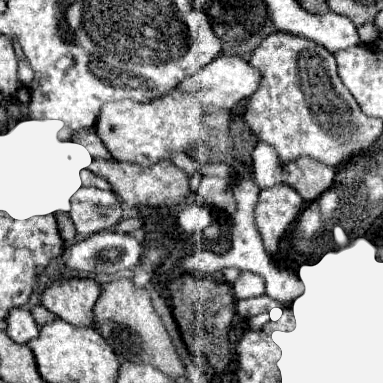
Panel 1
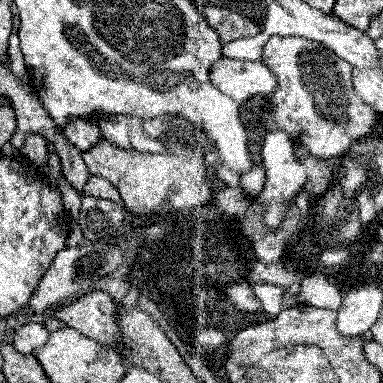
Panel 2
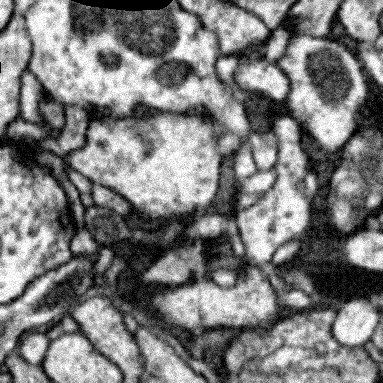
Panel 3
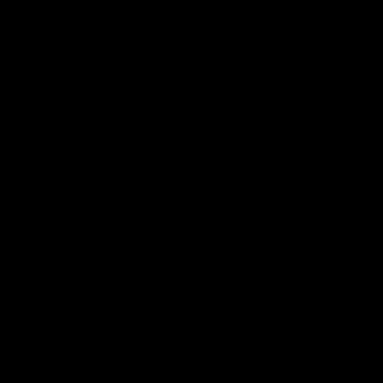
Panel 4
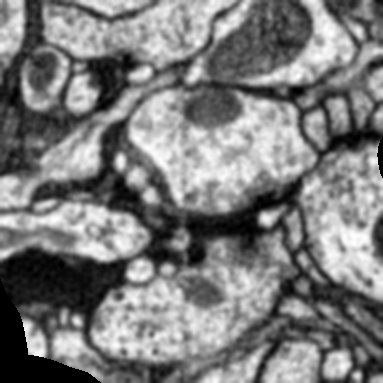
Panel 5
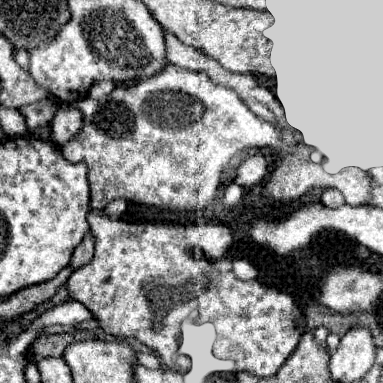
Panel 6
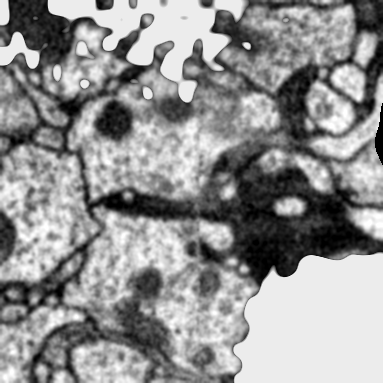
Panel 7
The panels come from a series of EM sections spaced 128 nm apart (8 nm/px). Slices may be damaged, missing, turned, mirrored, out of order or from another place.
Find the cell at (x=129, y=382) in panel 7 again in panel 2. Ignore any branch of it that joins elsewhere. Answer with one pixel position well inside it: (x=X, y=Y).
(x=72, y=361)

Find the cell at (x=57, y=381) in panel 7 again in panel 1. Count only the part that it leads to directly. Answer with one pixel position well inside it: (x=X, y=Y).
(x=21, y=327)

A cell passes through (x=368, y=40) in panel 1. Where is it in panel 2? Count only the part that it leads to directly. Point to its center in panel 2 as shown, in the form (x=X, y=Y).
(x=382, y=25)

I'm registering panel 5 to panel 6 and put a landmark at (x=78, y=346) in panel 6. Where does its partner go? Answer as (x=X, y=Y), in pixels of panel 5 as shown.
(x=304, y=346)

